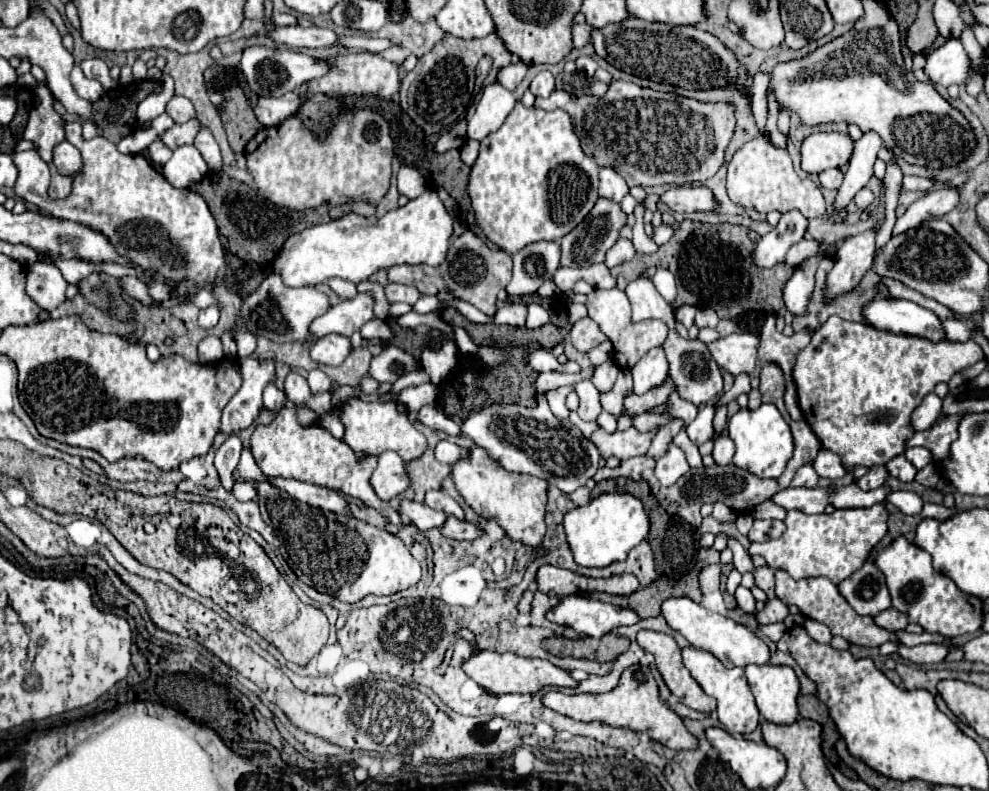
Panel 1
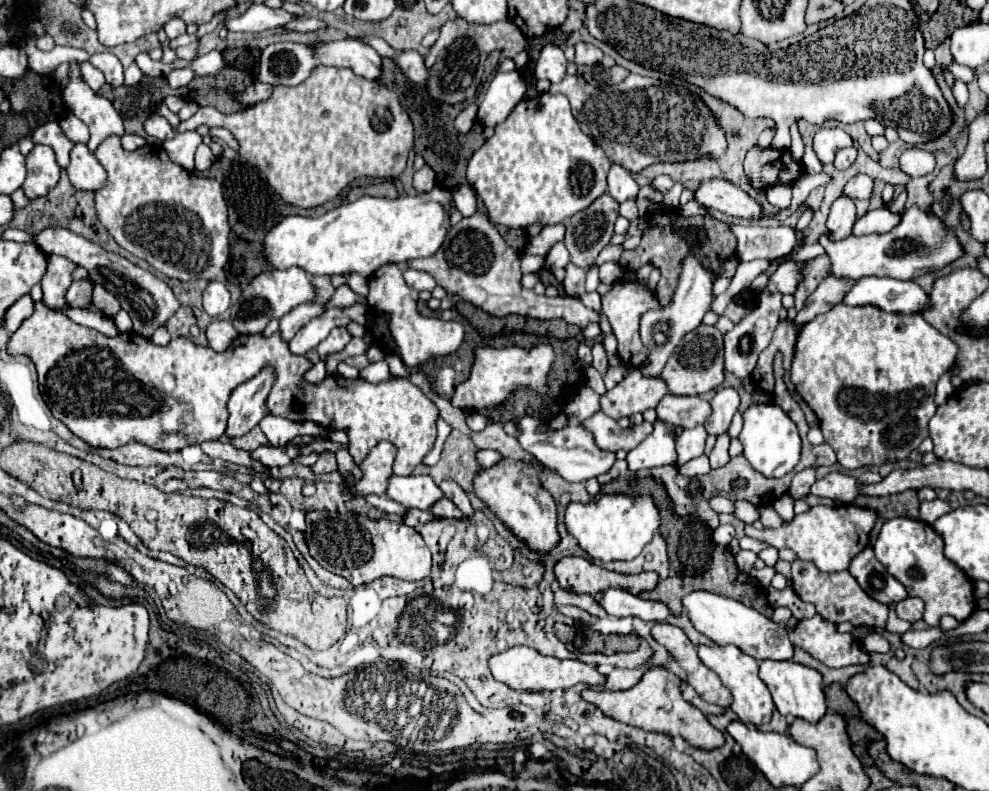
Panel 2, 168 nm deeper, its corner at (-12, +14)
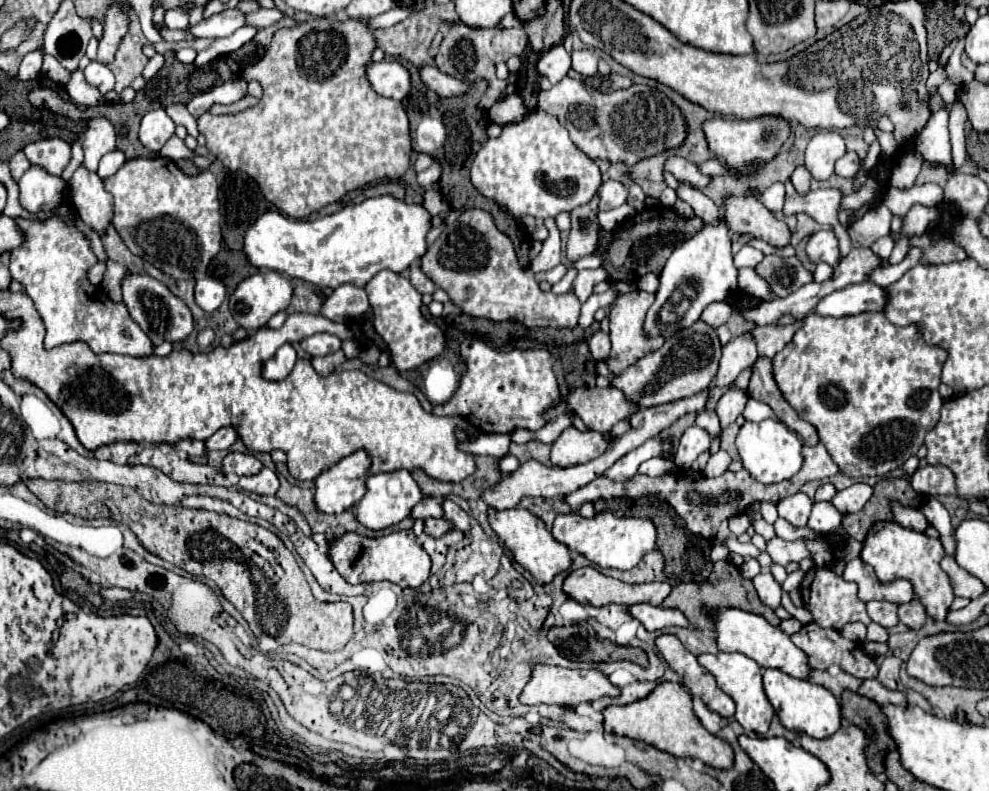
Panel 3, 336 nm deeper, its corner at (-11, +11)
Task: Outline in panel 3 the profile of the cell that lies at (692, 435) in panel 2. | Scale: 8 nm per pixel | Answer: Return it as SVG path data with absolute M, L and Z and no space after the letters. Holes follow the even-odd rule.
M692 425L690 429L684 431L678 447L676 447L676 455L674 455L674 463L680 469L690 469L690 465L698 459L700 453L710 449L710 439L708 433L696 425Z

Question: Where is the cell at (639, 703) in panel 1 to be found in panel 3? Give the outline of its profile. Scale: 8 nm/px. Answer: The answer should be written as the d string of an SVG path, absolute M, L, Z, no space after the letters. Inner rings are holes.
M658 683L656 691L648 695L648 699L640 699L636 703L624 707L606 707L604 709L604 729L614 735L624 735L642 743L648 743L660 751L666 751L674 757L690 757L700 759L704 765L714 769L732 769L734 767L734 751L720 737L710 735L698 717L692 711L692 697L678 683Z

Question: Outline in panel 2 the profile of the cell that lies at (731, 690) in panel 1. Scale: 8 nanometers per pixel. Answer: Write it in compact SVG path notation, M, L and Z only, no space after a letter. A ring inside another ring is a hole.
M727 644L727 646L699 646L699 658L701 662L711 668L713 672L717 672L717 676L721 678L721 682L731 690L733 694L733 704L731 710L739 716L739 720L743 724L767 724L771 720L773 714L773 700L769 694L769 688L765 686L765 682L759 678L759 662L747 654L743 654L737 646Z

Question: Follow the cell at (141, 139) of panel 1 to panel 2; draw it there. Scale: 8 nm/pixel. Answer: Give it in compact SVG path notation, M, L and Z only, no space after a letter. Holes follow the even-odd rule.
M123 134L121 144L123 144L125 150L137 150L137 148L145 146L145 138L139 136L139 134Z

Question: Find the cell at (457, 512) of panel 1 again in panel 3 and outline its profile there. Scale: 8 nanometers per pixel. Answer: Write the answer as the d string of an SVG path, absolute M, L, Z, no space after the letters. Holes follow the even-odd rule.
M444 501L444 517L454 525L454 529L460 529L460 531L470 531L470 517L466 511L462 511L456 503L452 501Z

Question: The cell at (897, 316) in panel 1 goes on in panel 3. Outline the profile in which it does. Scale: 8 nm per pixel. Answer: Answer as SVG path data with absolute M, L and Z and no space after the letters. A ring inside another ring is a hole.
M860 283L852 287L844 287L820 299L814 313L822 317L846 317L858 315L864 311L882 311L886 303L884 289L874 283Z

